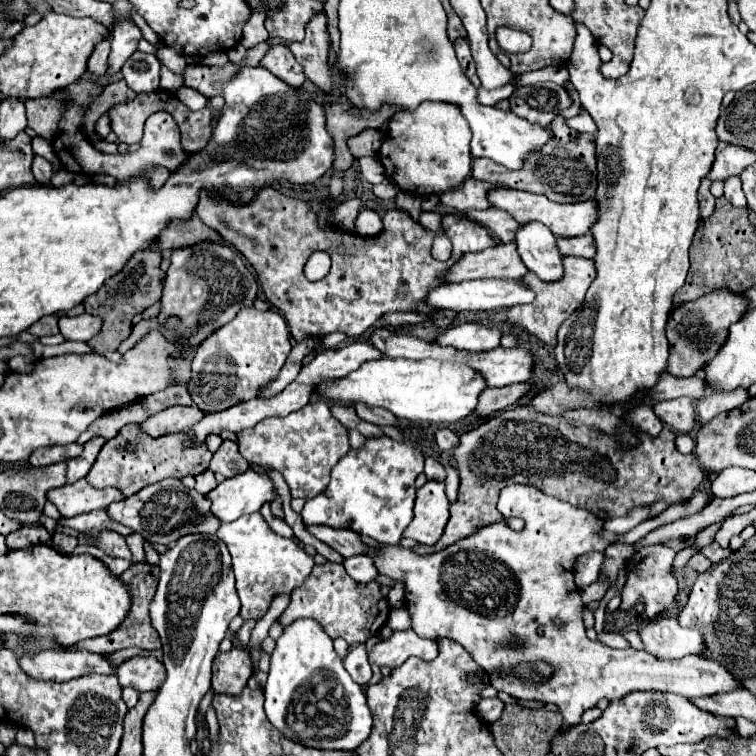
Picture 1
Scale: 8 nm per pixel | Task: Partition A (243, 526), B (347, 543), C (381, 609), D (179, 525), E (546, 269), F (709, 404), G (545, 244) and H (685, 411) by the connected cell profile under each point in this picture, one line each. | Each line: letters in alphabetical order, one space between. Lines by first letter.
A
B
C
D
E G
F
H

